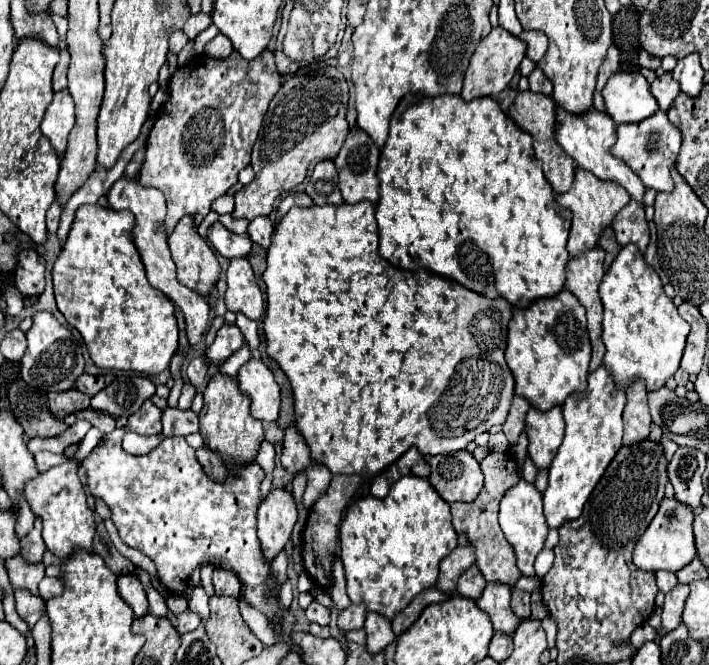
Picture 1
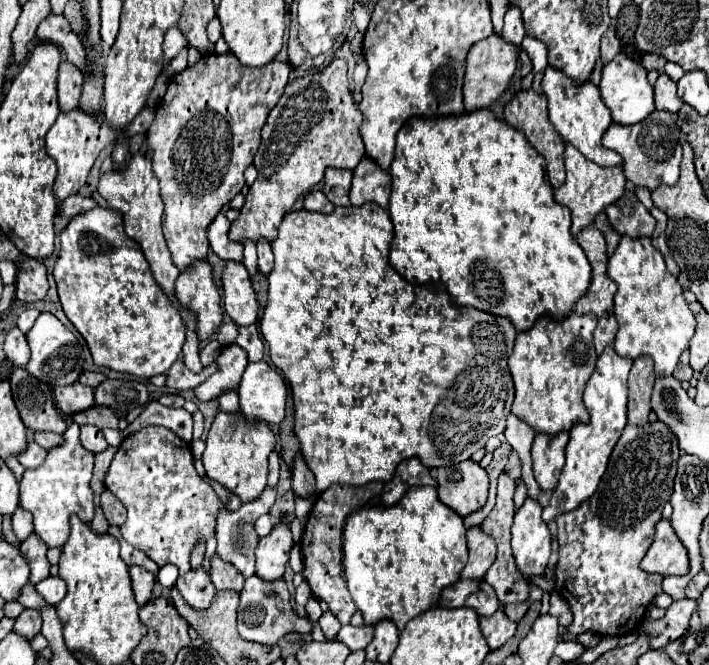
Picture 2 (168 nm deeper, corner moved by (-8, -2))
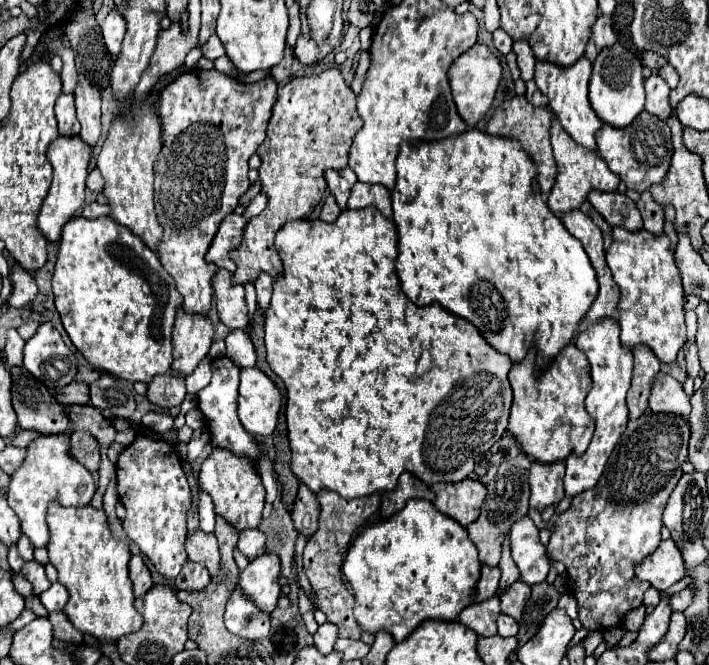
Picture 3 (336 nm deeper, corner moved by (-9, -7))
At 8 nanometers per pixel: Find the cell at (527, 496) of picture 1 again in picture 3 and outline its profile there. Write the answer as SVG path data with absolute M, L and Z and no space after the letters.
M524 516L510 528L510 552L520 570L520 580L526 584L538 584L548 576L546 548L538 538L536 524Z

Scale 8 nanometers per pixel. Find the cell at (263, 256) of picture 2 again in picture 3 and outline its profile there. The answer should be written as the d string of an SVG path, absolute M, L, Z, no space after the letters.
M260 274L260 278L256 280L256 294L258 294L258 310L264 314L270 306L270 296L272 296L272 278L268 278L268 274Z

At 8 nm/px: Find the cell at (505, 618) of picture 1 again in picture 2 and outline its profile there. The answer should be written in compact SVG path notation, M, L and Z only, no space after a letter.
M503 605L491 617L481 617L479 623L481 623L483 635L487 637L487 643L491 649L499 649L517 631L517 623L507 621L507 617L503 613Z

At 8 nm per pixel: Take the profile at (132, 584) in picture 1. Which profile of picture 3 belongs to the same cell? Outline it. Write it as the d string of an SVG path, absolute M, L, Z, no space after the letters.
M132 556L130 558L130 580L134 584L134 596L142 598L150 588L152 588L152 578L150 578L150 570L144 564L142 556Z

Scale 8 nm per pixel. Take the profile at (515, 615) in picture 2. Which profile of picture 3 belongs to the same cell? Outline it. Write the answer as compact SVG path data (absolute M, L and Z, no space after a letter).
M500 614L498 618L498 634L508 638L508 636L516 636L518 634L518 624L512 622L512 618L508 618L506 614Z

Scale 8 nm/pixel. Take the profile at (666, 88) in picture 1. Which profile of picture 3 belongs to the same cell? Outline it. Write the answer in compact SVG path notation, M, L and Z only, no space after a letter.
M652 74L650 78L644 80L644 88L646 88L644 110L658 116L660 120L666 120L672 114L672 108L670 108L670 102L668 102L668 94L670 94L668 84L658 74Z

